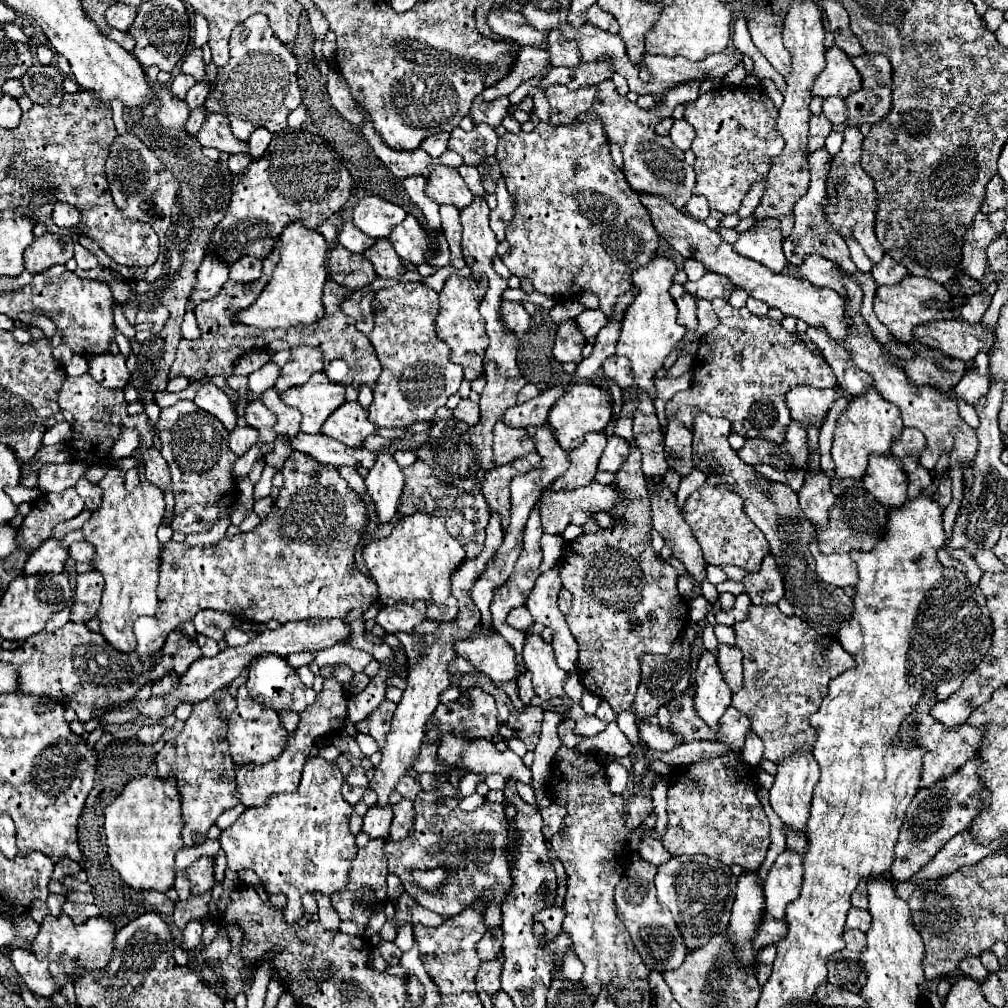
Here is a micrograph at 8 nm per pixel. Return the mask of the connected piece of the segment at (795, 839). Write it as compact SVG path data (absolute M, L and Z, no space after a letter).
M785 828L785 836L787 836L787 846L789 848L797 848L797 852L805 852L805 832L801 832L801 836L793 836L793 832L789 832L789 828Z

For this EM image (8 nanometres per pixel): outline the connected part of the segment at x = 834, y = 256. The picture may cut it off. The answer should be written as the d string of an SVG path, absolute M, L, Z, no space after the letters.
M825 148L821 150L815 150L813 154L809 154L809 170L811 170L811 186L807 190L807 194L795 204L795 228L791 232L789 238L783 240L783 252L785 252L785 258L797 266L801 264L801 260L807 256L807 254L819 254L827 260L833 260L833 262L839 262L843 270L847 270L849 274L855 274L857 272L857 266L850 258L850 252L847 250L847 244L845 240L841 238L841 234L831 226L831 222L827 220L827 214L823 212L825 208L825 180L827 180L827 172L829 172L829 162L831 162L831 156Z

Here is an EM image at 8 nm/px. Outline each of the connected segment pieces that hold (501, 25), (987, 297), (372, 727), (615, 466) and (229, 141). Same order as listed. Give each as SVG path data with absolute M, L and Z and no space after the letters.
M491 10L485 16L485 22L491 26L491 30L503 38L511 38L517 44L525 46L525 44L545 44L545 32L533 32L533 28L529 28L525 24L525 18L519 12L501 12L501 10Z
M989 284L983 292L979 294L973 294L971 298L965 300L965 304L959 308L959 314L963 320L967 320L969 324L977 324L981 320L981 316L987 312L989 308L989 302L991 302L991 296L995 294L997 290L997 284Z
M383 700L383 702L377 706L377 710L373 710L365 720L357 722L355 728L357 728L359 732L363 732L363 734L373 736L373 740L377 742L377 746L383 748L385 738L387 738L387 732L389 732L389 728L391 728L391 718L393 718L393 714L395 714L395 706L397 706L397 704L391 702L391 700Z
M611 436L607 440L607 446L605 446L605 452L599 460L599 470L607 470L607 472L617 472L623 464L623 460L627 460L631 452L631 444L625 442L625 438L619 438L619 436Z
M209 114L197 134L197 140L201 146L213 146L213 148L227 152L227 154L239 154L239 152L249 154L247 142L237 140L233 136L229 120L223 114Z

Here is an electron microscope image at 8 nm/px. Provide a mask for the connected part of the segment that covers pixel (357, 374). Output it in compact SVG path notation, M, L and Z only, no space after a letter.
M327 280L325 284L325 296L323 296L323 306L325 306L325 316L311 324L311 326L293 326L287 330L287 342L291 348L301 346L301 344L311 344L321 348L323 352L323 360L325 360L325 374L329 376L331 382L337 384L345 384L345 386L359 386L359 384L367 384L373 388L379 372L381 372L381 364L375 356L375 348L369 342L369 338L359 332L355 328L355 318L347 316L341 310L341 304L351 298L351 290L347 290L345 286L339 286L333 280Z

